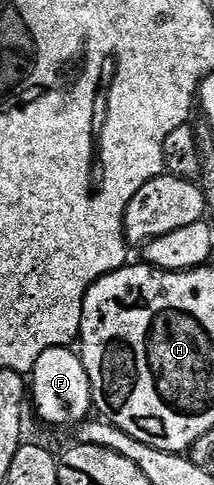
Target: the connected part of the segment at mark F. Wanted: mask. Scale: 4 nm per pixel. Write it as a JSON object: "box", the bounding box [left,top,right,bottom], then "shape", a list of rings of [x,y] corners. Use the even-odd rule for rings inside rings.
{"box":[28,347,94,426],"shape":[[[73,347],[44,350],[44,354],[36,358],[34,371],[29,373],[28,388],[32,393],[32,404],[34,400],[34,408],[46,424],[77,426],[91,415],[94,399],[88,370],[84,370],[82,357]]]}

